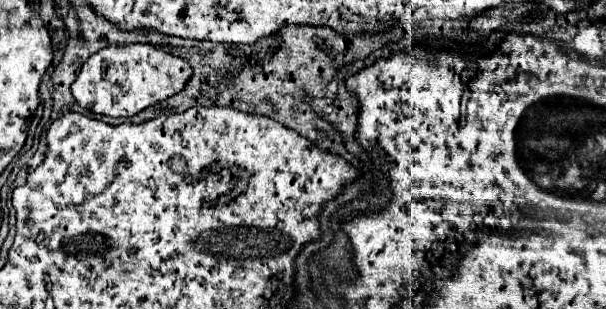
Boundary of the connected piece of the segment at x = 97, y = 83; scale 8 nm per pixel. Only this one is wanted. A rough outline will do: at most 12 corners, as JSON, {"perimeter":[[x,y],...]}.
{"perimeter":[[151,45],[91,55],[75,101],[131,117],[187,85],[193,69]]}

